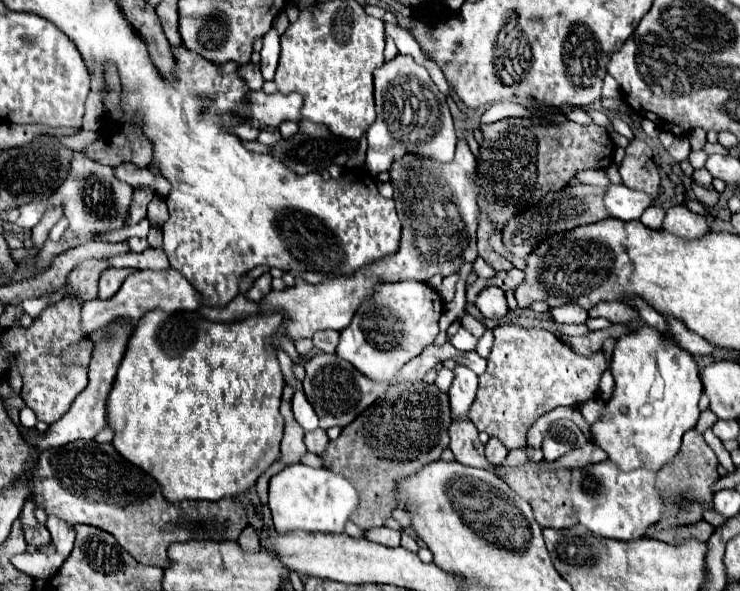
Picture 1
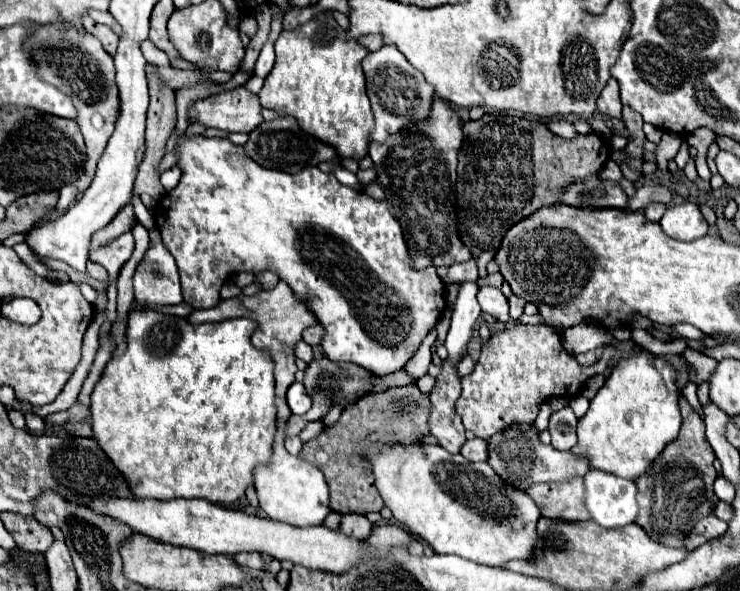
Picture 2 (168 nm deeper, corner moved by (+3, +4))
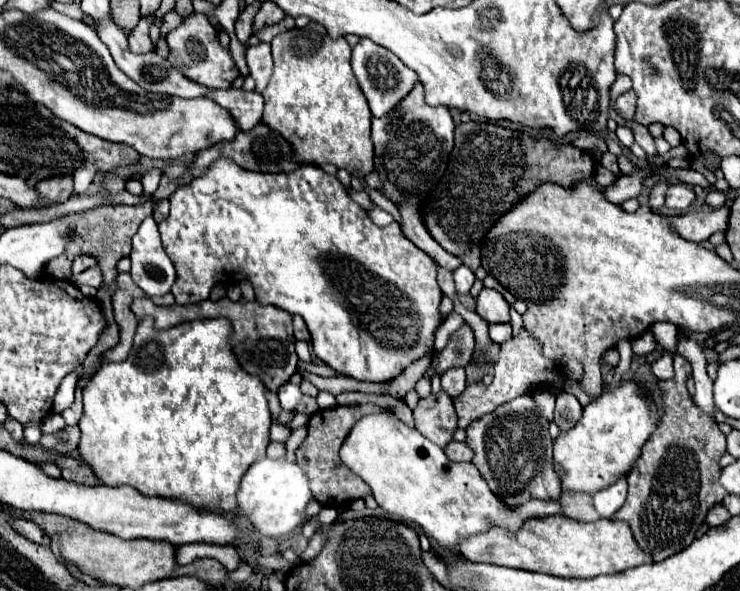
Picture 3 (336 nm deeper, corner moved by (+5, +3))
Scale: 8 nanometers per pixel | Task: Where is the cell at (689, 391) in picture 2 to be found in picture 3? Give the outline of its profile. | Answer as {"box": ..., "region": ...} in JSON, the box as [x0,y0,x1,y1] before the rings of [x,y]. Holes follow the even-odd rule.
{"box":[651,352,673,380],"region":[[[663,352],[663,356],[651,364],[651,372],[659,380],[673,378],[673,352]]]}

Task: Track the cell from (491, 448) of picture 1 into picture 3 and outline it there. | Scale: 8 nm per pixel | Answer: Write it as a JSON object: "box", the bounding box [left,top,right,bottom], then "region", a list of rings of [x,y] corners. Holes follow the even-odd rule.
{"box":[443,442,473,462],"region":[[[449,442],[445,448],[443,448],[445,456],[449,456],[449,460],[453,462],[471,462],[473,458],[473,450],[465,444],[465,442]]]}

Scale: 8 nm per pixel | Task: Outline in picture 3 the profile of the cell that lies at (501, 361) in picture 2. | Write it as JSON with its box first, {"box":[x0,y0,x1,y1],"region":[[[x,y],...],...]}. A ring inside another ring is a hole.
{"box":[455,330,557,428],"region":[[[523,330],[519,336],[513,336],[511,340],[501,344],[501,352],[499,352],[499,362],[495,366],[495,378],[489,386],[485,386],[483,382],[479,384],[471,384],[465,388],[465,392],[461,396],[455,398],[455,410],[459,416],[459,428],[467,428],[473,420],[481,418],[483,414],[493,412],[499,404],[505,404],[517,396],[527,394],[527,388],[531,386],[545,386],[545,384],[553,384],[557,380],[557,366],[547,360],[541,354],[541,344],[529,336],[527,330]]]}

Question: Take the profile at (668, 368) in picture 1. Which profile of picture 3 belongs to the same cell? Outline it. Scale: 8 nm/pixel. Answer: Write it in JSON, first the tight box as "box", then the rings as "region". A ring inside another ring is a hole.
{"box":[553,380,659,494],"region":[[[625,380],[625,382],[621,382],[619,388],[615,388],[611,392],[603,392],[599,398],[595,398],[593,404],[585,406],[583,416],[579,418],[575,428],[571,428],[569,432],[559,434],[557,440],[555,440],[553,462],[555,462],[555,466],[561,474],[563,492],[595,494],[597,490],[609,486],[609,482],[615,482],[617,476],[627,474],[631,470],[631,466],[635,464],[635,460],[639,458],[641,448],[647,442],[649,434],[657,428],[657,422],[659,422],[657,406],[653,406],[633,382]]]}

